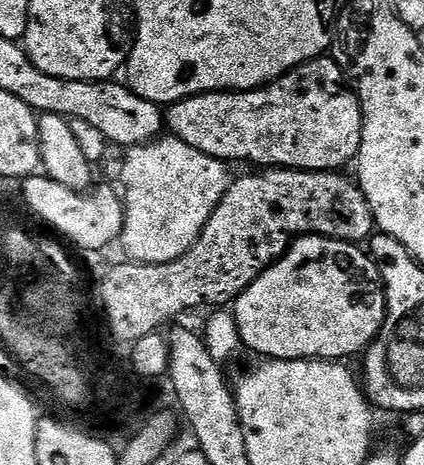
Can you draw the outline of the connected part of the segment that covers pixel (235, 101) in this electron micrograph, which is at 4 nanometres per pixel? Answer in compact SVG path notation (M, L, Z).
M331 56L311 58L281 78L256 90L215 90L173 102L166 110L166 130L171 137L227 164L253 162L256 168L340 172L356 161L362 144L360 98L342 67Z

